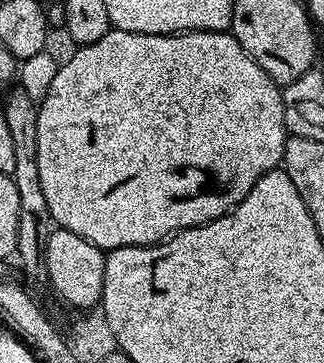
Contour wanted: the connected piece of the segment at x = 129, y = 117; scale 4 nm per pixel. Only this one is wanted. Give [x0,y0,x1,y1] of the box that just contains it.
[36,28,286,251]

